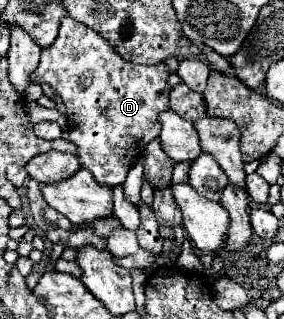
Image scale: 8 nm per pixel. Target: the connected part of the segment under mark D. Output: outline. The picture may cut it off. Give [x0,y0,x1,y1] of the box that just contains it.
[34,17,170,185]

